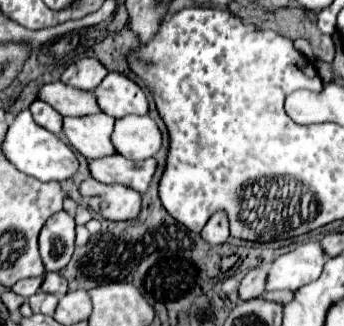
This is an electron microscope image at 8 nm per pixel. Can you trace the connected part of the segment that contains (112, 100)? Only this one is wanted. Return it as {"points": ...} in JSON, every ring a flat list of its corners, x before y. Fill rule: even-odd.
{"points":[[109,72,95,90,95,96,101,110,113,118,123,118,127,114,143,116,149,112,149,102,141,86,119,72]]}

